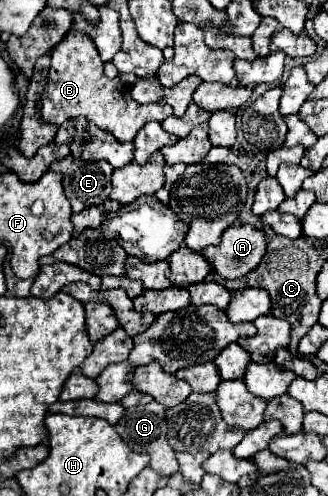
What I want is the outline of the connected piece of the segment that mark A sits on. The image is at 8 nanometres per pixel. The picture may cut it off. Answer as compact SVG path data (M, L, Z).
M235 223L221 235L219 245L211 245L201 253L211 261L213 269L225 279L239 279L255 271L265 257L267 243L263 229Z

